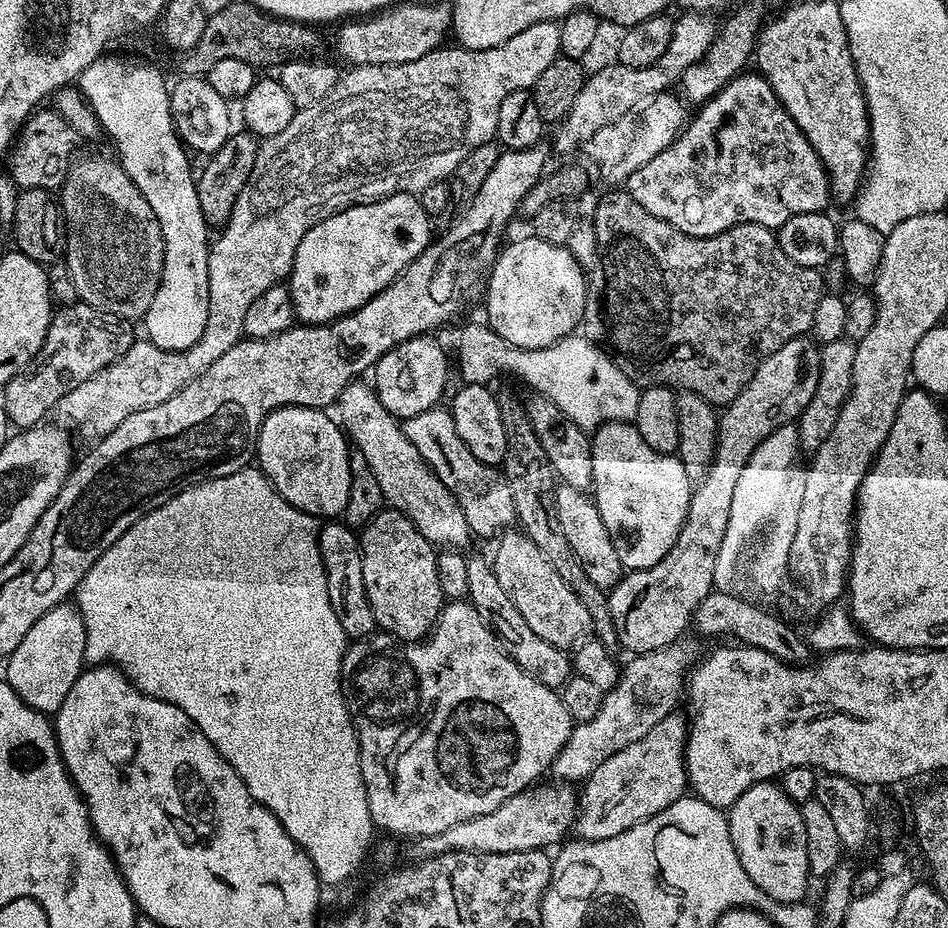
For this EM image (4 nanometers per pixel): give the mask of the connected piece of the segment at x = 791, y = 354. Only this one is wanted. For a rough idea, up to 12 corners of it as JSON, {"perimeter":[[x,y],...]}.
{"perimeter":[[821,345],[778,346],[719,413],[716,453],[662,562],[608,592],[619,647],[689,631],[714,591],[734,486],[799,421]]}

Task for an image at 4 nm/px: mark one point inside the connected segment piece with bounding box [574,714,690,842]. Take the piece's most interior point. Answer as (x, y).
(649, 775)

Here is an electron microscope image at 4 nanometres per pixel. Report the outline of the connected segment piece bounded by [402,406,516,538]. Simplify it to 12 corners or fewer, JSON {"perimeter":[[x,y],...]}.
{"perimeter":[[447,407],[402,427],[473,537],[516,520],[499,467],[478,462]]}

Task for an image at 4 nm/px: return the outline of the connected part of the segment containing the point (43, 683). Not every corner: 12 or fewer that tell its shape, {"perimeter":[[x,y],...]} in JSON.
{"perimeter":[[65,602],[26,630],[2,676],[55,714],[85,671],[86,626]]}

